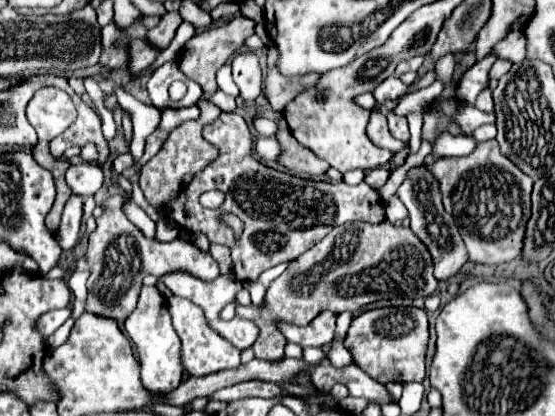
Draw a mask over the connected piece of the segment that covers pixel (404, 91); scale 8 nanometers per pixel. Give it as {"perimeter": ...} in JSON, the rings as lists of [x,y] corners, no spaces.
{"perimeter":[[[389,77],[373,91],[373,95],[375,95],[377,103],[383,103],[383,101],[399,101],[401,97],[405,97],[413,91],[415,91],[415,85],[405,85],[399,77]]]}

